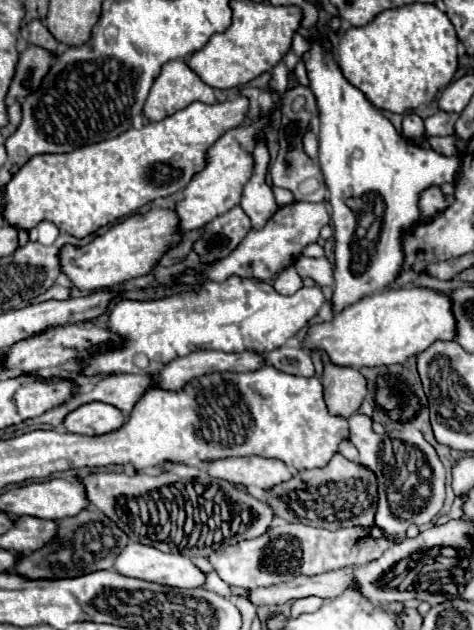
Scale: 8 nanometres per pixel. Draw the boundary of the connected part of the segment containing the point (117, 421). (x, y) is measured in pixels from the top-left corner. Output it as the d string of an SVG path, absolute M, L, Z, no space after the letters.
M88 403L68 413L64 429L80 435L104 435L124 425L126 415L108 403Z

